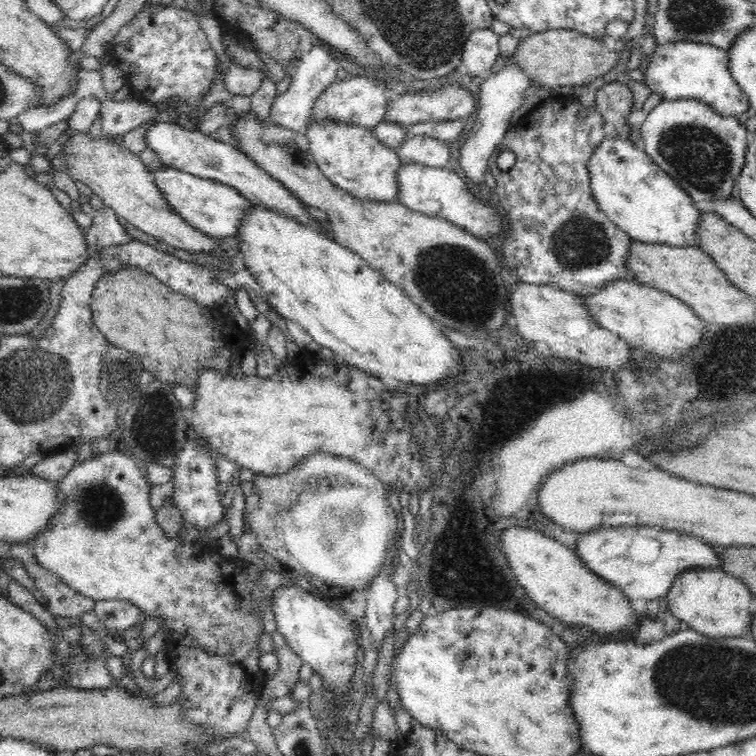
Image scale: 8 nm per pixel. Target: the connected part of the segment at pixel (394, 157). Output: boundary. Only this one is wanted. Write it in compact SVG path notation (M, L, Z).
M318 120L308 122L304 133L310 141L310 152L328 180L340 190L360 200L378 202L398 201L398 170L400 164L397 149L387 147L374 135L372 128L362 128L334 122Z

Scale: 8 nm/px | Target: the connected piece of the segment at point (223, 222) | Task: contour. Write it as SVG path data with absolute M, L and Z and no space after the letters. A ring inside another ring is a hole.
M166 165L157 170L150 170L150 173L164 197L168 199L170 207L182 215L190 225L208 234L209 238L220 241L238 234L242 220L248 216L250 208L254 205L236 188L212 179L200 178Z

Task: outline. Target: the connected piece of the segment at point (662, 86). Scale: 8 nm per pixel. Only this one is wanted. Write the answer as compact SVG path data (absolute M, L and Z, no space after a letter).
M676 42L658 45L650 56L647 70L645 71L645 84L654 94L659 94L662 100L676 100L681 98L696 99L710 105L722 116L740 117L744 112L752 112L748 95L742 91L736 79L732 77L728 68L728 51L704 43Z

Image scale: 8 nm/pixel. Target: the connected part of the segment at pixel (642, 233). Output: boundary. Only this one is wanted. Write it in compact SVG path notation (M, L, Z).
M610 133L590 156L588 171L592 194L600 210L628 237L642 243L697 247L701 206L628 137Z

